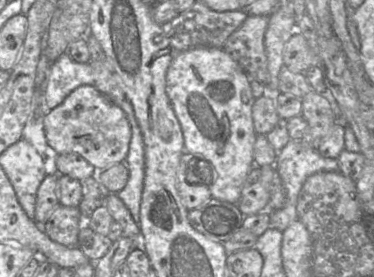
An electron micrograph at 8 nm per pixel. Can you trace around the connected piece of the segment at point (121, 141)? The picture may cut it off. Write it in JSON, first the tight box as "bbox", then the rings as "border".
{"bbox":[44,85,132,171],"border":[[[93,85],[77,87],[59,106],[48,110],[44,130],[48,144],[58,154],[80,155],[98,171],[125,161],[132,136],[125,112]]]}

